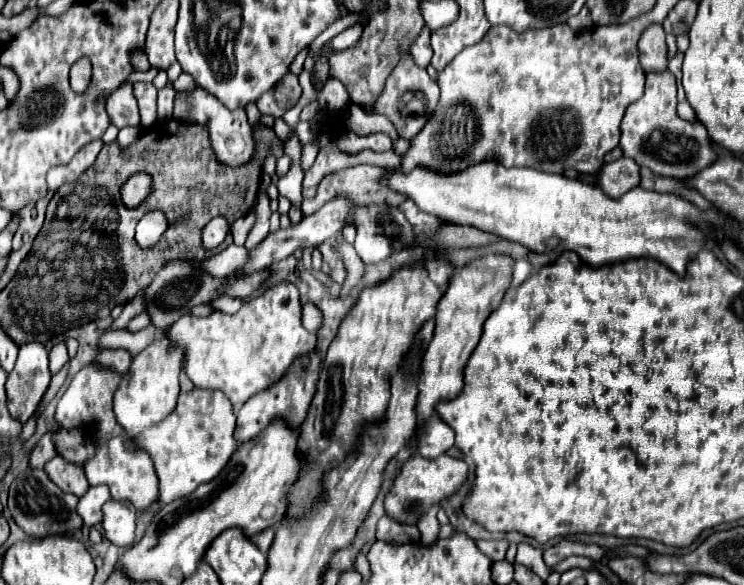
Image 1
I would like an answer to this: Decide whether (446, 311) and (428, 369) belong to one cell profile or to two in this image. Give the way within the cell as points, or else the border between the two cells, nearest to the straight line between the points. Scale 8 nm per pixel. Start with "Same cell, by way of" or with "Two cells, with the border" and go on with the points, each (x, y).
Same cell, by way of (440, 341)

